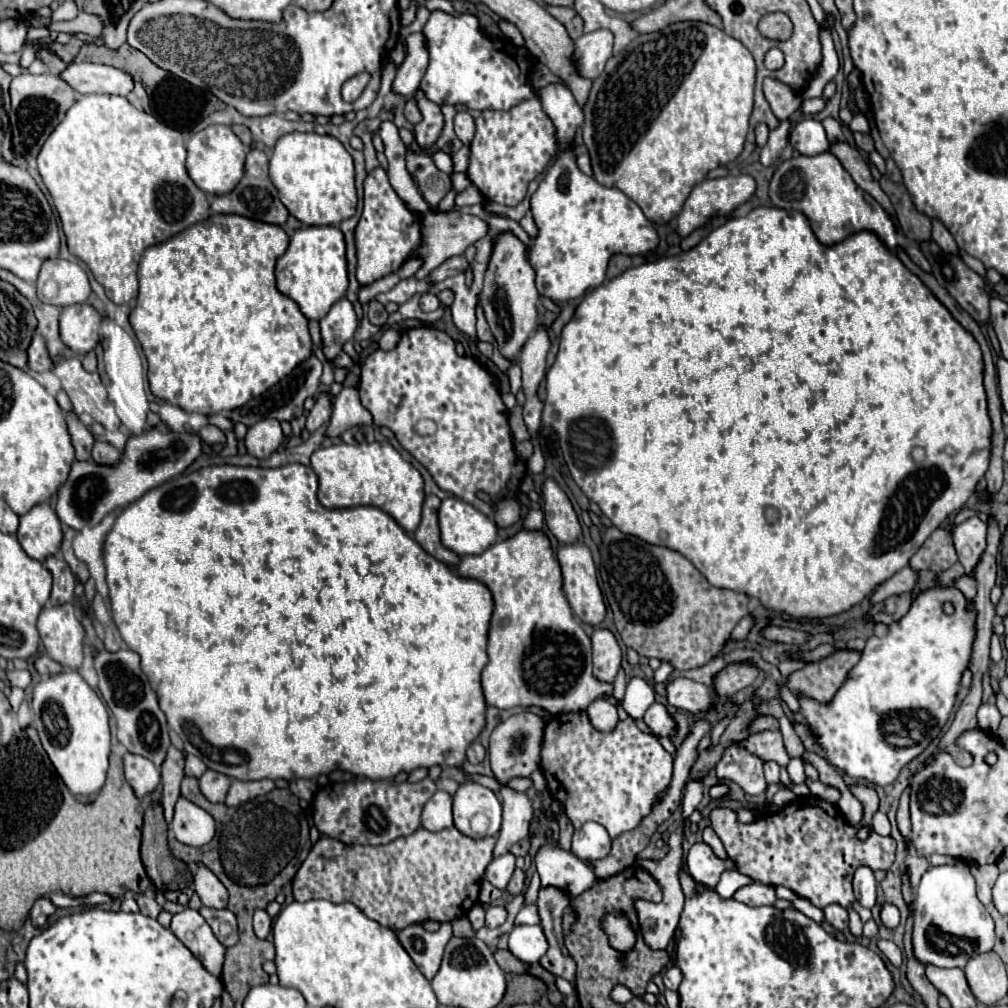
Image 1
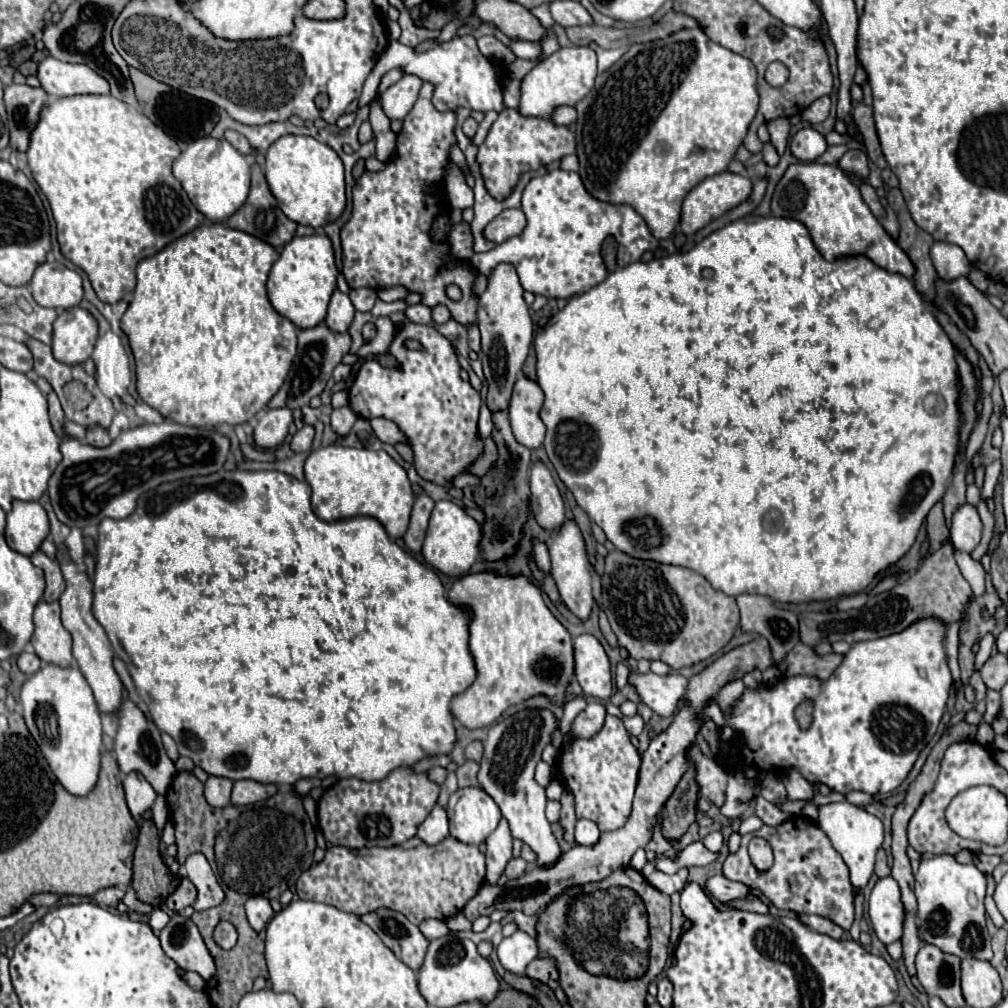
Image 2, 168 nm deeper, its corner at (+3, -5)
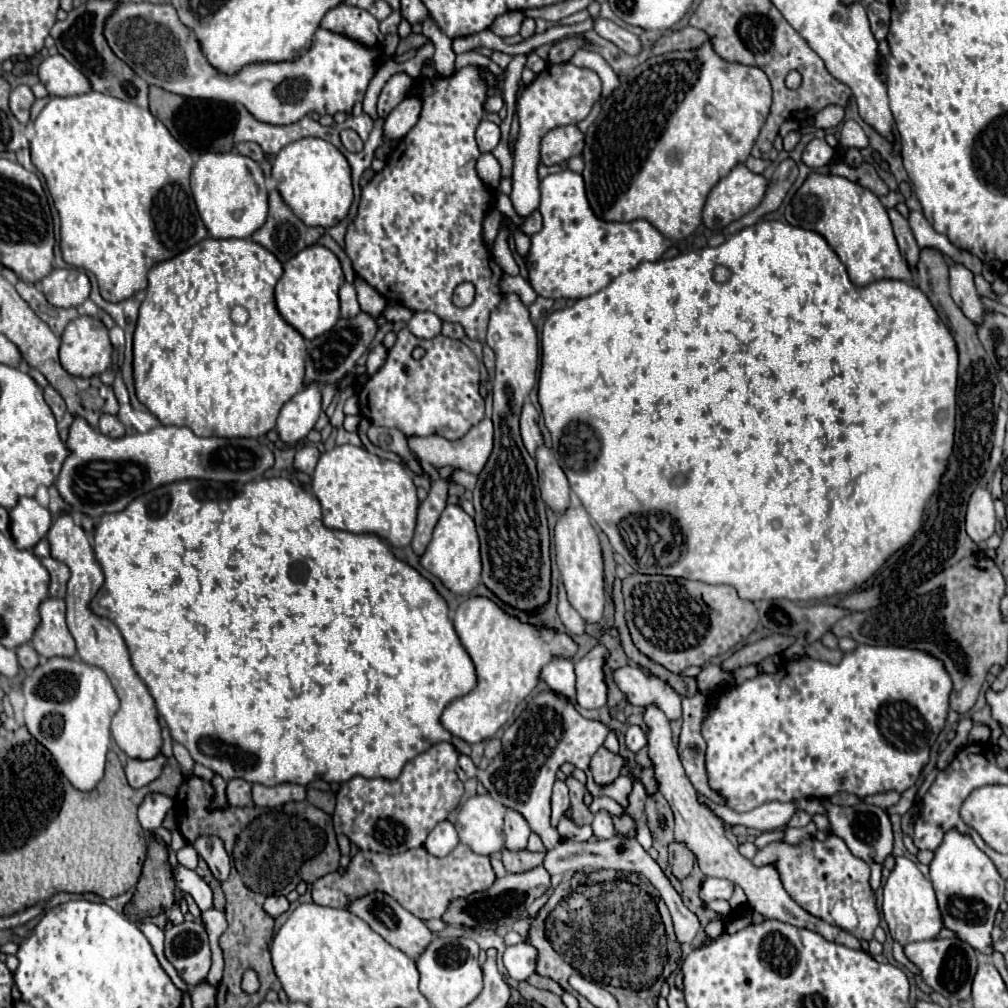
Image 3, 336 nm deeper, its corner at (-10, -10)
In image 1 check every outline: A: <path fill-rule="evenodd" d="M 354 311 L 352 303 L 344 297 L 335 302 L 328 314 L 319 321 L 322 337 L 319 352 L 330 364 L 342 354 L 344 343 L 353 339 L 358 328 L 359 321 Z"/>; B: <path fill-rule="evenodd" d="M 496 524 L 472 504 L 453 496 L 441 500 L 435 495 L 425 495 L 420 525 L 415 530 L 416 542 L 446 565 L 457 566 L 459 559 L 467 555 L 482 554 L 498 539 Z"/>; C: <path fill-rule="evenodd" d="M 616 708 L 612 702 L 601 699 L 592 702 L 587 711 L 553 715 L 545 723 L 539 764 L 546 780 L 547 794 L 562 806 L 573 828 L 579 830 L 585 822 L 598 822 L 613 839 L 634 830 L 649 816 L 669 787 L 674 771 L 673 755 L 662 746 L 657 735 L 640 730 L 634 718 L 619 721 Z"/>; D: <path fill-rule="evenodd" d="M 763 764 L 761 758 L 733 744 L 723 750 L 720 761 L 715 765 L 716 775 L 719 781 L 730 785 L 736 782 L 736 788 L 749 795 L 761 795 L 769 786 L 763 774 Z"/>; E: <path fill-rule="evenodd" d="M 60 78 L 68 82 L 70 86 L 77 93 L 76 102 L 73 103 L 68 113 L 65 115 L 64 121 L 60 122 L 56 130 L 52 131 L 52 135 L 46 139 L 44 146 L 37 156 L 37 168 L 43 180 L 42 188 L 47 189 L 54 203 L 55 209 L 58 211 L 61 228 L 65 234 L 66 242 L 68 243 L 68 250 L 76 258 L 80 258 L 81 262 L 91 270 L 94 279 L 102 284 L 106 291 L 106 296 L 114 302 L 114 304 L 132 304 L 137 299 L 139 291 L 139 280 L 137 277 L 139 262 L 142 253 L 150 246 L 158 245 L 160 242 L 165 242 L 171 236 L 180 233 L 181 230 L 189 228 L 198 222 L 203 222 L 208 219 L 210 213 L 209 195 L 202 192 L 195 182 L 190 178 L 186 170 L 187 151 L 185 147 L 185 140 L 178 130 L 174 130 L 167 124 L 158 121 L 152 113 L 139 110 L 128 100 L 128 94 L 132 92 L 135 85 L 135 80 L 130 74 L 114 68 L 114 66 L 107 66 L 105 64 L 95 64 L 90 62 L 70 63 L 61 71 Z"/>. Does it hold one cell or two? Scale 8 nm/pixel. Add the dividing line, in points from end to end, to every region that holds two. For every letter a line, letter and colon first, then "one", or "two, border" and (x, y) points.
A: one
B: two, border (441, 500), (437, 510), (440, 541), (460, 557)
C: two, border (587, 711), (589, 721), (603, 732), (611, 731), (618, 720)
D: one
E: two, border (77, 95), (105, 93), (126, 97)

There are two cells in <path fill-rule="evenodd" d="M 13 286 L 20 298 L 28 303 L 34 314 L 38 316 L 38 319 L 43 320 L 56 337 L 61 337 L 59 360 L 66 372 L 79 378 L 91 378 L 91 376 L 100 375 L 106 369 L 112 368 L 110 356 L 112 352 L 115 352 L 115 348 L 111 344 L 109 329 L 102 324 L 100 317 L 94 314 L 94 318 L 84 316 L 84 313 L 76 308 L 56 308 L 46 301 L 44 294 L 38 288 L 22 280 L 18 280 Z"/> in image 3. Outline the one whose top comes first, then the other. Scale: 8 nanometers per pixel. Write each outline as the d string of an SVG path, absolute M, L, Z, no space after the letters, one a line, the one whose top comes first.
M18 280L13 286L18 292L20 298L28 303L34 314L39 320L43 320L51 332L54 332L56 337L62 337L63 330L70 321L79 318L80 310L76 308L56 308L46 301L44 294L34 288L32 284L26 284L22 280Z
M79 315L79 318L72 320L66 325L61 337L59 348L59 360L66 372L79 378L91 378L94 375L100 375L106 369L112 368L110 356L115 352L112 347L109 329L102 324L100 317Z

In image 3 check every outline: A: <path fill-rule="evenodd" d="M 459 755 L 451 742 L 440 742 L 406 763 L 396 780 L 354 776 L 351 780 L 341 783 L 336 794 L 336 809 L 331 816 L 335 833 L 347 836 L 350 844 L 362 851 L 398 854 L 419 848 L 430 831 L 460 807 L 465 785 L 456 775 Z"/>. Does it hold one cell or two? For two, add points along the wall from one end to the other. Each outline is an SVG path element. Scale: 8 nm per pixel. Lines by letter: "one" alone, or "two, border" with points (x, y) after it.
A: one

